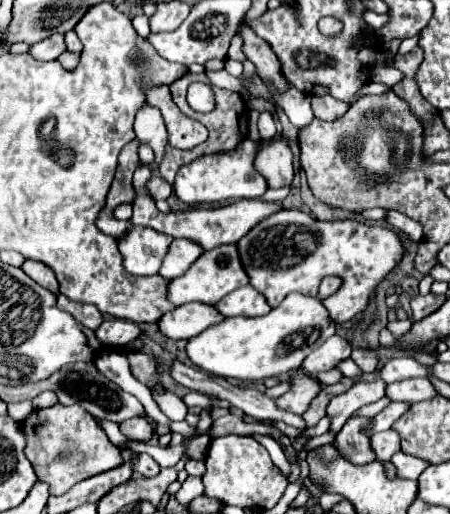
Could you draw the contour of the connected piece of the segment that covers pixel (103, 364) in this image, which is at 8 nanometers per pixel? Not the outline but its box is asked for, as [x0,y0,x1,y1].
[96,350,170,434]

